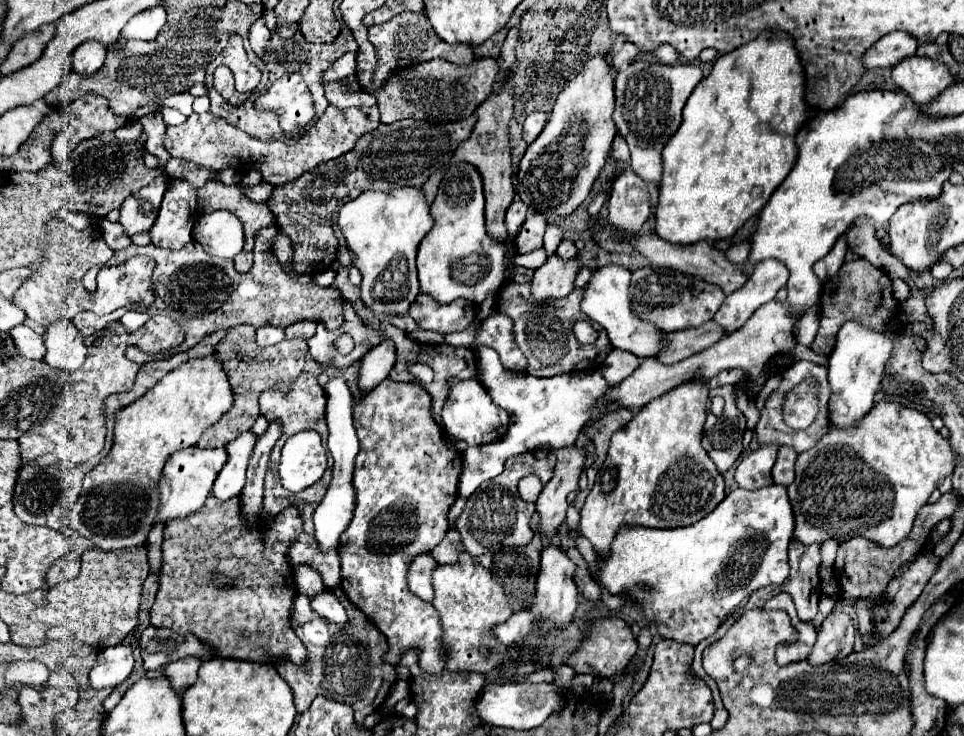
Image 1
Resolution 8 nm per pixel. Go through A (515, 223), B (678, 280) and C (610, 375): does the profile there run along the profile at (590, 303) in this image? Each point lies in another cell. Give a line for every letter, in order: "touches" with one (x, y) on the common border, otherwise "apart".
A: apart
B: touches (634, 312)
C: touches (628, 351)

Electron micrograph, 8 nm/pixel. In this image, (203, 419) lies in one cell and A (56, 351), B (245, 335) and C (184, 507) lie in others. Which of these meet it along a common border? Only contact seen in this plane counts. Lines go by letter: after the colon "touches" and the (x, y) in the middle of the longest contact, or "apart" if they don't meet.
A: apart
B: touches (231, 390)
C: touches (161, 475)

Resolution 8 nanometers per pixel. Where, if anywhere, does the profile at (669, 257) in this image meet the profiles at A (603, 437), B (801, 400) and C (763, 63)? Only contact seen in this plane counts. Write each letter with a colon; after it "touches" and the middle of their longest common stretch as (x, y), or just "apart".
A: apart
B: apart
C: touches (680, 244)

